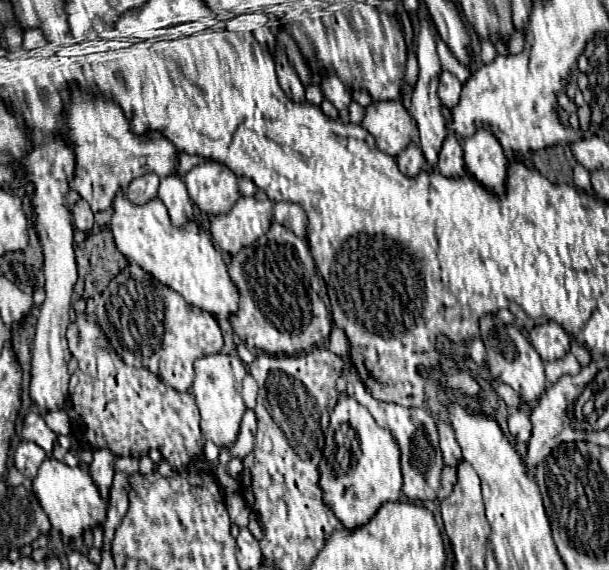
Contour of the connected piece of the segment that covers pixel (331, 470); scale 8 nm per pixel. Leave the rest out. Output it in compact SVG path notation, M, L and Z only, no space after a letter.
M355 401L337 405L331 413L331 429L333 433L323 449L321 487L325 487L325 499L341 523L353 529L367 523L383 503L399 499L403 487L401 451L393 433L379 427L373 415Z

